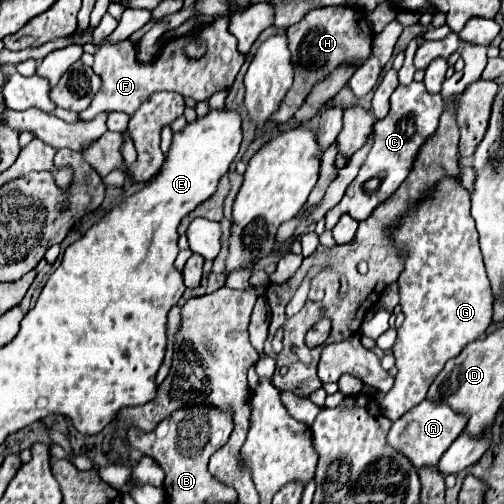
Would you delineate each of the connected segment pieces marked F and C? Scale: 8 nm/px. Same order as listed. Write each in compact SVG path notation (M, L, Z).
M216 16L210 24L202 26L196 44L202 44L206 48L204 56L194 60L184 54L184 46L190 42L188 36L178 36L170 42L166 42L158 56L152 62L140 62L136 58L136 48L129 39L112 44L104 42L94 52L94 72L104 80L100 92L94 96L92 104L82 112L82 120L90 120L100 112L114 112L122 110L126 114L134 114L138 106L158 90L174 90L182 96L192 96L194 100L208 100L214 92L220 92L222 88L230 88L238 70L242 68L246 56L238 52L236 38L228 32L230 16Z
M412 82L410 86L398 86L390 98L390 112L386 118L376 120L374 124L374 146L362 164L356 180L348 186L344 198L326 214L326 228L334 228L340 216L346 212L354 220L364 220L372 214L372 210L384 202L394 190L402 184L406 174L412 168L414 156L426 136L434 134L438 128L438 118L444 112L444 100L440 94L428 94L424 82Z

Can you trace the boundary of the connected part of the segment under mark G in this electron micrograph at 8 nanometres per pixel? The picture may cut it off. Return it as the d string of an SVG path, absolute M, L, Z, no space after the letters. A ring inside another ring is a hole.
M444 176L442 180L438 180L438 184L434 184L430 192L422 200L418 200L410 212L406 212L406 216L400 216L386 228L386 234L404 260L404 270L398 276L398 286L400 306L406 320L398 328L398 340L392 346L398 374L394 378L392 390L380 404L384 416L396 420L426 398L430 384L442 372L444 364L450 358L456 358L462 348L466 348L488 330L492 322L494 298L478 246L478 230L470 214L470 192L462 186L462 180L458 176Z

